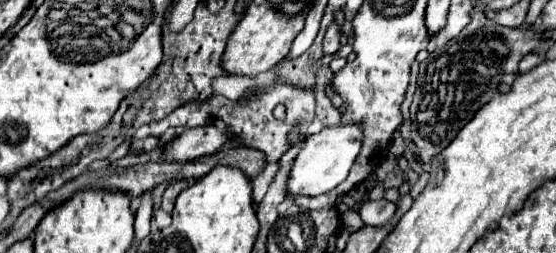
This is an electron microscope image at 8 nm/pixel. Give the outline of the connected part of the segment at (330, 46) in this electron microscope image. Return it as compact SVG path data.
M331 25L325 33L325 39L323 39L323 53L331 55L339 49L339 45L341 45L339 43L339 29L337 29L337 25Z

